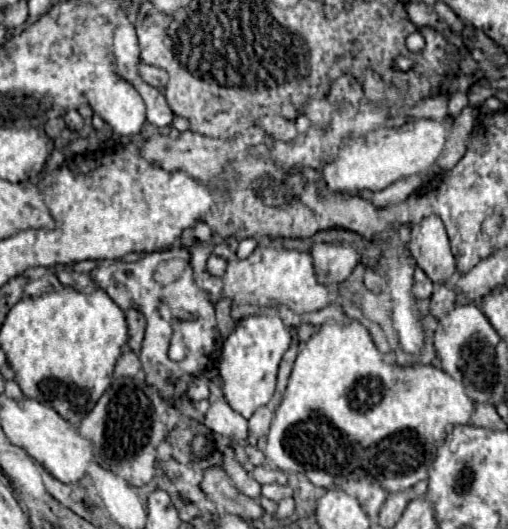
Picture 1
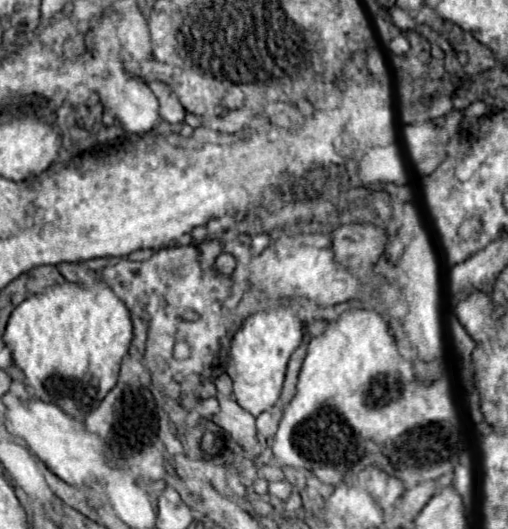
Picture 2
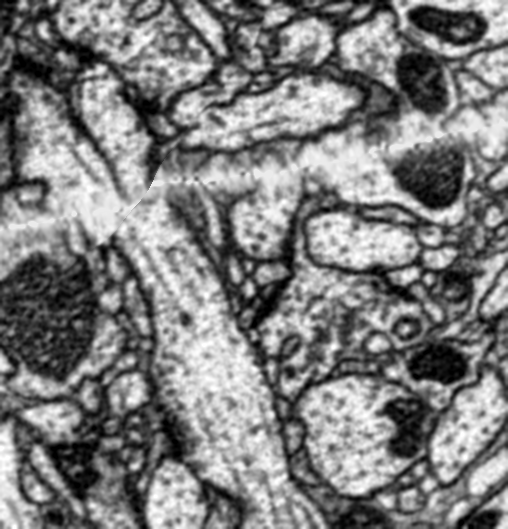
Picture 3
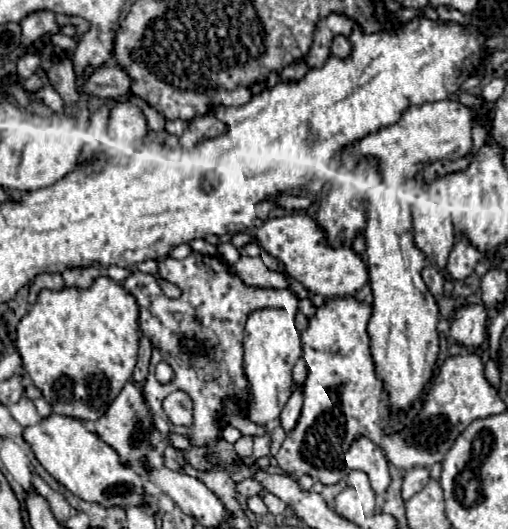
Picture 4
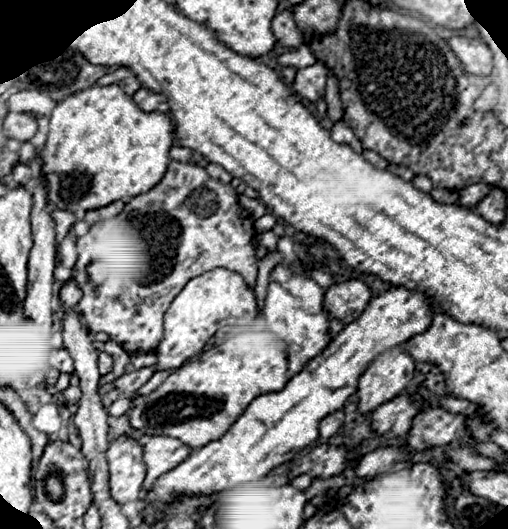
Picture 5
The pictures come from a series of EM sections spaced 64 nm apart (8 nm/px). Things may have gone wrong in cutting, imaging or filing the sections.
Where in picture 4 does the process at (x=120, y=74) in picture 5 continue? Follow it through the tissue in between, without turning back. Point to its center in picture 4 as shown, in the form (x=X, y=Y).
(x=45, y=281)

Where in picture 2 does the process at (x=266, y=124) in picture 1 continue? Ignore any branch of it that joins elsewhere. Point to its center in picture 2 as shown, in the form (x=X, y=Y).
(x=280, y=114)

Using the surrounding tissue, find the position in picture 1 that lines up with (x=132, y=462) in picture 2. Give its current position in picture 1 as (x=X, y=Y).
(x=125, y=464)

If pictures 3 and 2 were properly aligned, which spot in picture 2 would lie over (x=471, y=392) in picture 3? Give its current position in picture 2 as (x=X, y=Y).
(x=101, y=452)

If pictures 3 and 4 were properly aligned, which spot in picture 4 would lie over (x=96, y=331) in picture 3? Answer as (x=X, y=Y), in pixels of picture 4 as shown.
(x=187, y=93)

